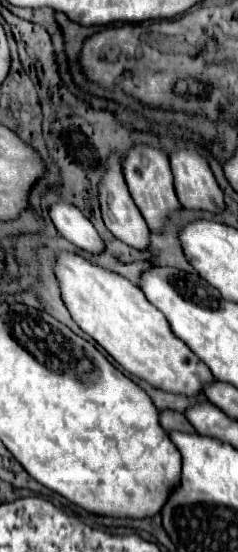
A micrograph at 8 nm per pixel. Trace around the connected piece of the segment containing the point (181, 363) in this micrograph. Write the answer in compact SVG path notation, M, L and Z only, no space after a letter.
M60 253L56 261L56 275L62 289L62 299L72 319L98 345L102 345L128 373L154 385L156 389L194 397L206 387L206 379L216 379L204 363L170 331L170 323L158 311L140 287L118 273L92 265L80 255Z

